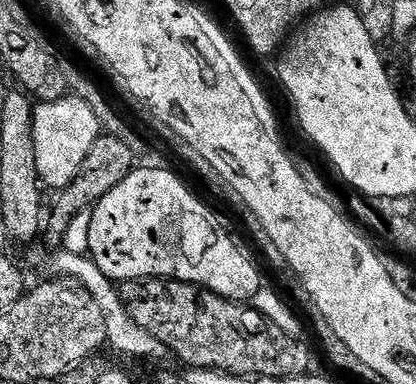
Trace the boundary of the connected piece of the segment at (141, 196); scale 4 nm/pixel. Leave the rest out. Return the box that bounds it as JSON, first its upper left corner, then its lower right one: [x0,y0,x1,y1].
[88,167,260,301]

